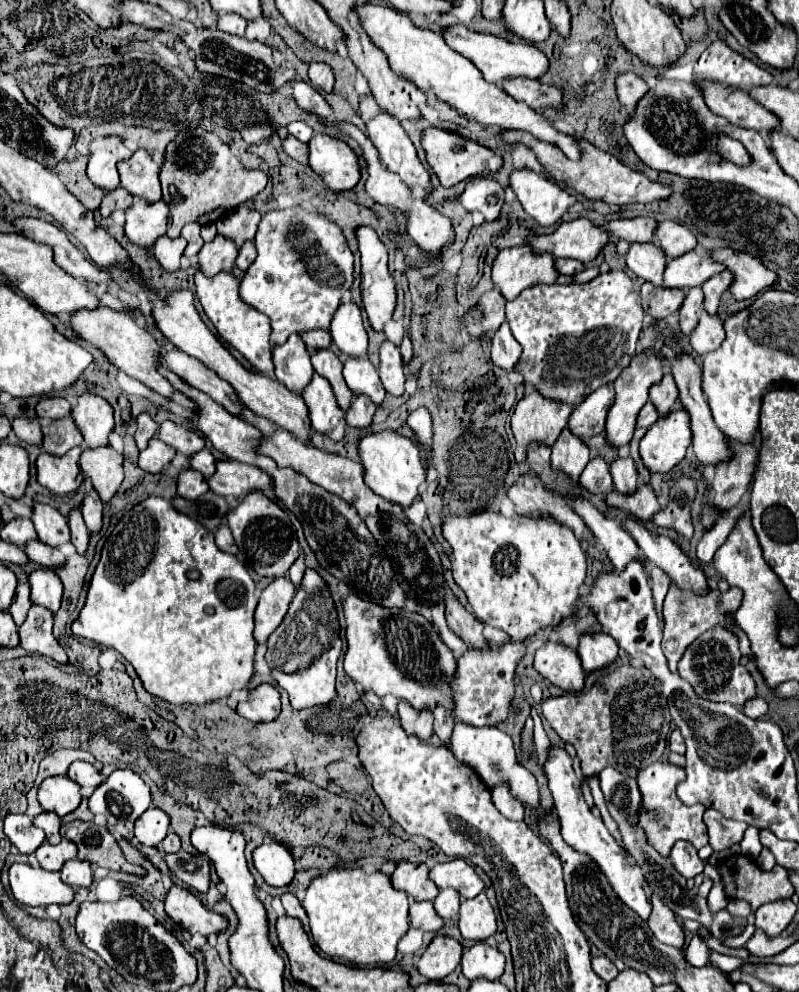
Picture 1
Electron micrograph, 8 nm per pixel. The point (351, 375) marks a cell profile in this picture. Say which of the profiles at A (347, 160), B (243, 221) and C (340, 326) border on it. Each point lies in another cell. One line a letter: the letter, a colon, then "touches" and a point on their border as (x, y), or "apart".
A: apart
B: apart
C: touches (356, 355)

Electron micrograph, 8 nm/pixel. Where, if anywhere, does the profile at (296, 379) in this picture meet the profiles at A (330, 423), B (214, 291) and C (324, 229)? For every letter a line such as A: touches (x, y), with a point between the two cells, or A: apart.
A: touches (308, 382)
B: touches (272, 360)
C: touches (287, 339)

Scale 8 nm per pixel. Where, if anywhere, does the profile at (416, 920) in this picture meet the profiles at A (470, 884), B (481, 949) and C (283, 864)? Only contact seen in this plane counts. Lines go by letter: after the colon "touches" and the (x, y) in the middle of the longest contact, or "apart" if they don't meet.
A: apart
B: apart
C: apart

